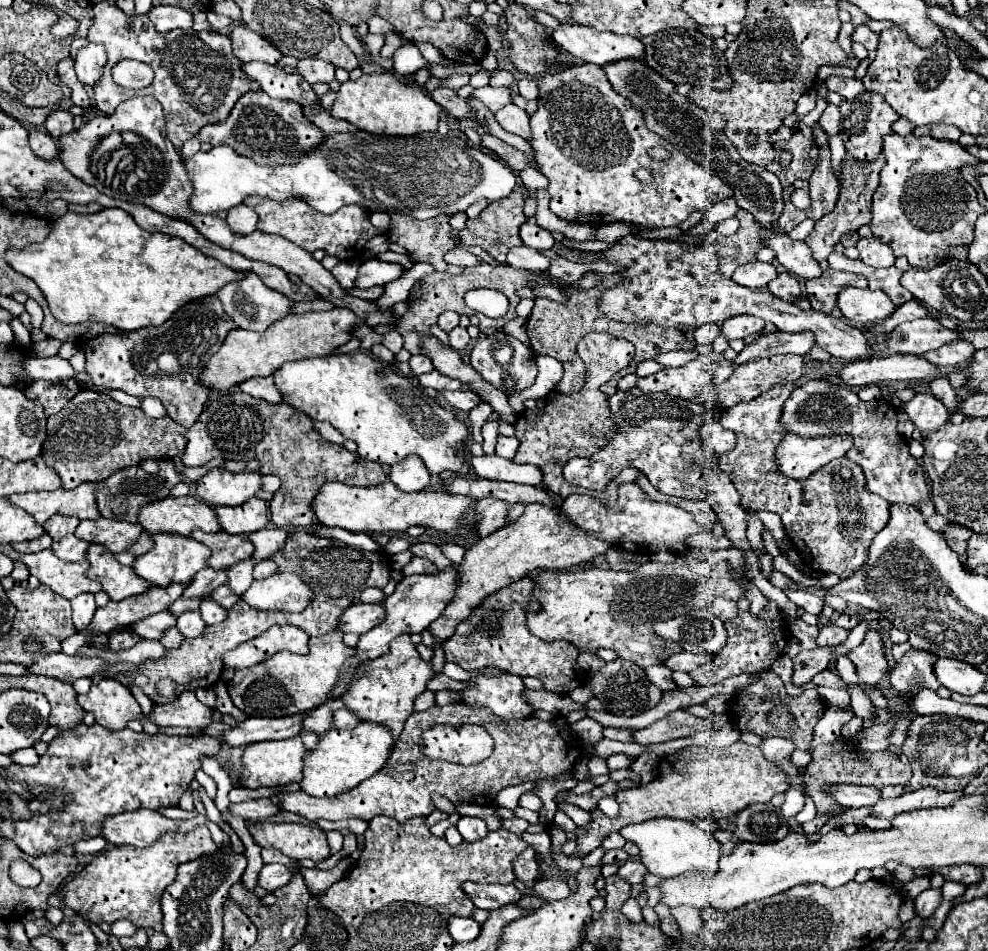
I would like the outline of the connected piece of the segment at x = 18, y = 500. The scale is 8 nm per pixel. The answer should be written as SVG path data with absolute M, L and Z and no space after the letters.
M82 483L72 491L36 491L36 493L20 493L6 497L12 505L24 509L34 517L38 525L42 525L52 515L68 515L78 519L98 519L100 513L94 501L94 485Z

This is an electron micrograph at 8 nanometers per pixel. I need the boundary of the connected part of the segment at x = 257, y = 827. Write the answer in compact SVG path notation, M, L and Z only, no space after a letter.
M256 821L248 823L248 831L256 845L272 847L288 855L290 859L328 859L326 835L320 827L308 823L274 823L274 821Z

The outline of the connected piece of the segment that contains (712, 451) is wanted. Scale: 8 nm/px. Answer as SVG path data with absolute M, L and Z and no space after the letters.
M718 421L706 423L700 429L700 439L702 439L702 451L704 455L724 455L730 453L736 447L736 435L724 429Z

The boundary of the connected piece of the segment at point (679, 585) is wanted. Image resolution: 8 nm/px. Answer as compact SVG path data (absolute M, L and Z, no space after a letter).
M726 549L726 551L716 551L714 559L710 561L698 561L692 557L678 557L674 563L648 561L640 565L636 571L610 571L610 569L540 571L534 577L534 593L532 593L532 599L540 603L540 611L526 613L526 625L528 631L542 641L548 643L568 641L576 649L580 649L580 653L596 653L598 649L612 649L620 659L634 661L636 665L646 669L682 651L682 647L674 645L674 641L666 641L654 635L652 625L656 621L666 621L670 617L684 615L690 609L710 607L710 601L714 597L728 597L732 601L738 601L744 595L744 591L740 583L730 579L728 571L736 569L744 573L742 567L744 567L744 553L738 549Z

